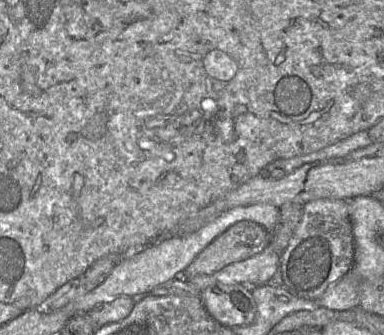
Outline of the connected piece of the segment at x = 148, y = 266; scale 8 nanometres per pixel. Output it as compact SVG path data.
M257 203L231 208L194 233L175 235L146 246L128 256L120 257L120 261L98 287L58 310L70 310L75 314L87 313L96 305L112 301L120 296L131 296L135 299L142 297L156 287L176 277L180 277L183 271L206 246L235 223L244 220L254 221L272 236L279 218L280 208L269 203Z

